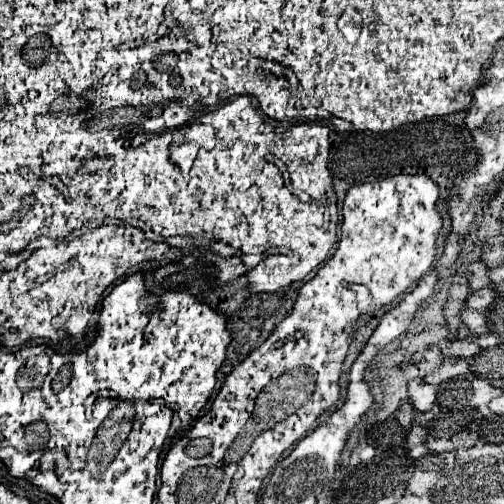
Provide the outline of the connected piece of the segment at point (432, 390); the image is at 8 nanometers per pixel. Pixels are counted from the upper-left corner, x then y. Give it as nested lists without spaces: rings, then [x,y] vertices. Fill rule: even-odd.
[[[412,379],[412,381],[408,383],[408,389],[410,389],[412,405],[414,405],[418,411],[428,411],[428,409],[432,409],[432,405],[434,405],[436,399],[438,399],[436,387],[434,387],[434,385],[428,385],[426,381]]]

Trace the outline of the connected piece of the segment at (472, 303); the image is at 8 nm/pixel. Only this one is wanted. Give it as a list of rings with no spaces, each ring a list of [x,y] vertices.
[[[486,287],[486,289],[470,293],[470,297],[466,301],[466,307],[476,309],[476,311],[486,311],[494,303],[494,299],[496,299],[496,291],[492,287]]]

